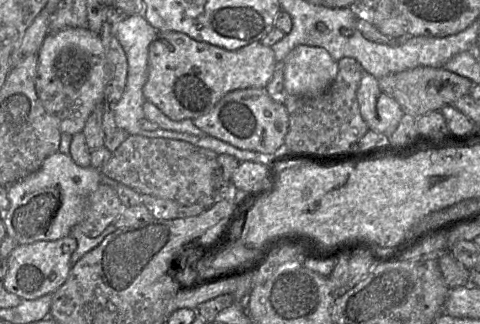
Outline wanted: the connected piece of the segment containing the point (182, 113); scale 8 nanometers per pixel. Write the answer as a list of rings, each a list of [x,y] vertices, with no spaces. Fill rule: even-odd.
[[[176,31],[158,32],[148,49],[148,75],[143,87],[147,101],[152,102],[166,116],[175,121],[194,119],[208,113],[227,93],[248,88],[266,88],[276,65],[274,51],[260,41],[236,50],[228,50],[210,43],[192,39]]]

